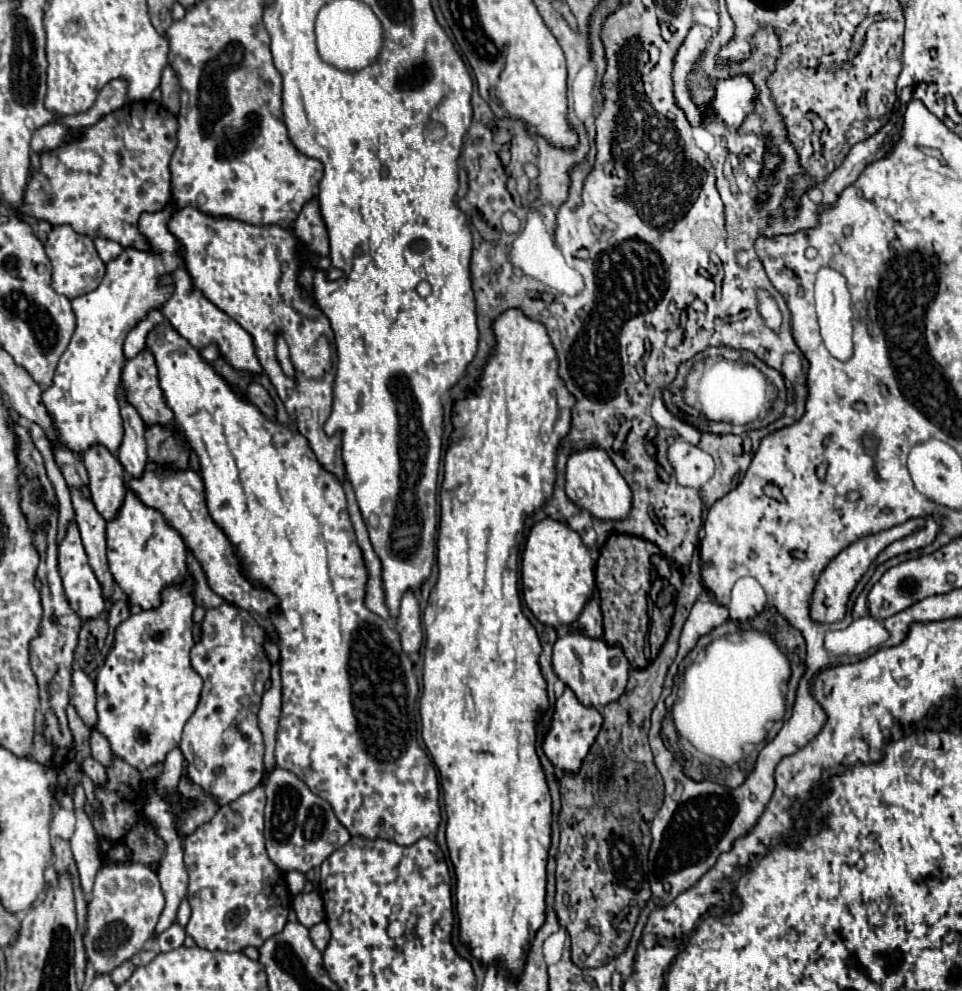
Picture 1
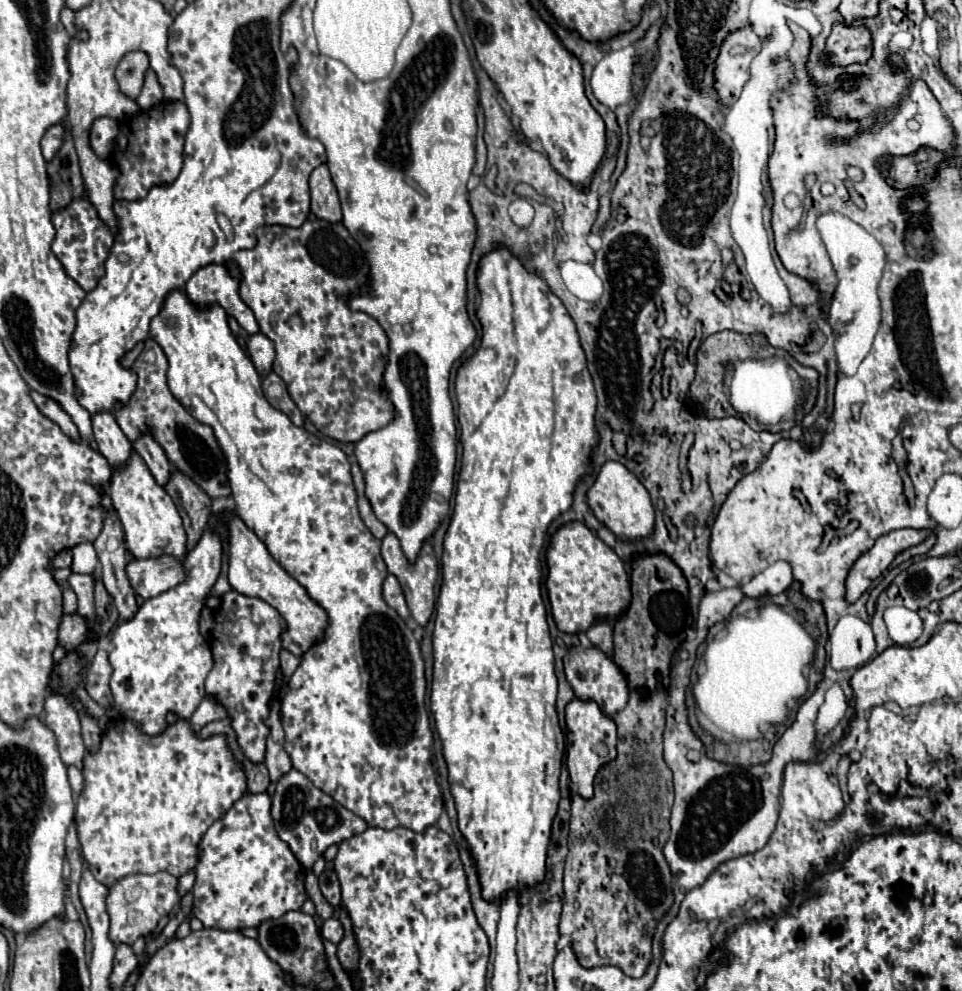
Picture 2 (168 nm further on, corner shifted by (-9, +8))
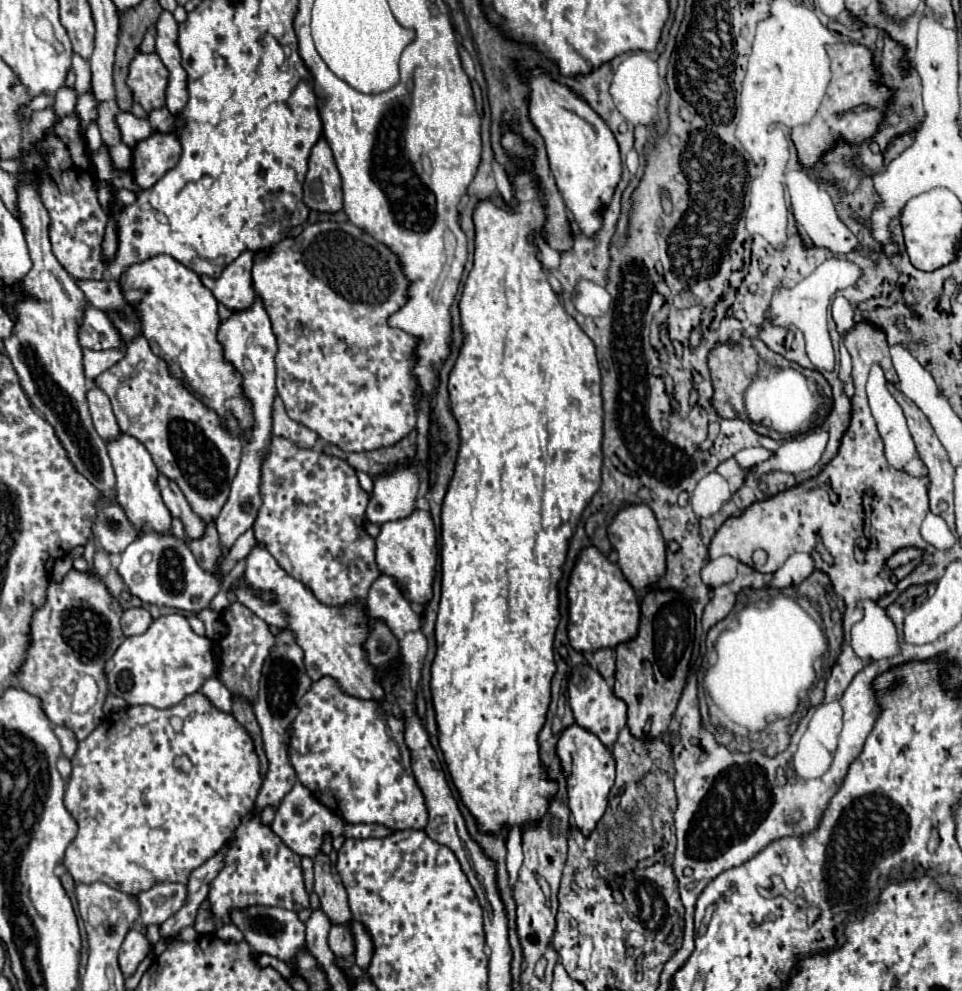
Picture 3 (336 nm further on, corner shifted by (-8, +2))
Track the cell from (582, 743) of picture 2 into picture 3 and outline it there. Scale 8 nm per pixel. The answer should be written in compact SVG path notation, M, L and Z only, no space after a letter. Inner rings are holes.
M578 724L566 728L558 740L556 754L560 758L562 772L566 776L568 788L568 808L574 816L574 826L584 834L590 836L602 818L608 806L608 792L614 784L614 758L612 752L588 730L580 728Z

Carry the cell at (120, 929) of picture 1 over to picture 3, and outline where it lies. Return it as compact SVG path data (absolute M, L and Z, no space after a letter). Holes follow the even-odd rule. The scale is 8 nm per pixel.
M156 884L146 892L140 892L138 902L142 906L140 924L162 924L166 918L176 914L182 908L182 902L186 902L186 884Z

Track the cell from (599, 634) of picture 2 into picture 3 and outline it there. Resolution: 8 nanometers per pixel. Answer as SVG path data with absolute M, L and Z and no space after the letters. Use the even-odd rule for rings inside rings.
M598 650L594 652L594 662L596 662L596 670L600 672L600 676L612 686L614 682L614 672L616 672L616 666L614 666L614 650Z

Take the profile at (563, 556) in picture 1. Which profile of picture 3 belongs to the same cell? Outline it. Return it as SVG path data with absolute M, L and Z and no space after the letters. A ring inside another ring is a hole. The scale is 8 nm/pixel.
M594 546L582 550L578 562L572 570L568 584L570 600L570 622L568 638L574 650L594 652L600 648L616 648L622 642L628 642L638 634L640 618L640 600L628 580L622 576L620 568L612 564L600 550Z

